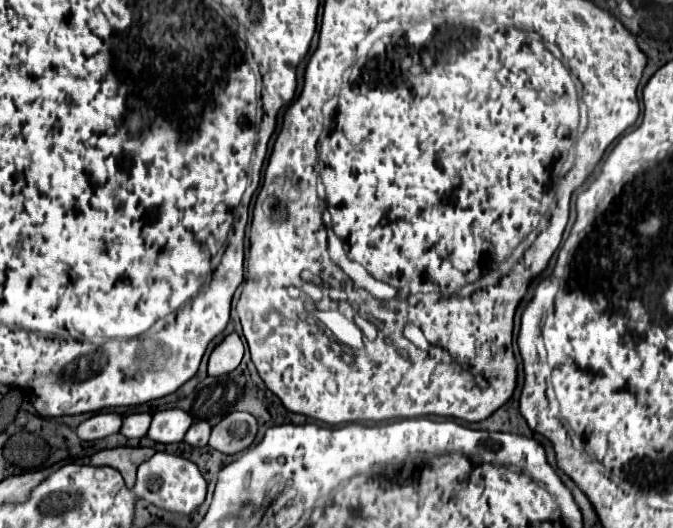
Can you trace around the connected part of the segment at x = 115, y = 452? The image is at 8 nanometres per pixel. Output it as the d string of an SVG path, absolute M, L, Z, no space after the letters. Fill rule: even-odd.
M113 448L113 450L101 450L89 458L91 466L113 466L117 468L123 478L127 480L127 486L133 488L135 484L135 472L137 466L145 460L149 460L155 454L153 448Z

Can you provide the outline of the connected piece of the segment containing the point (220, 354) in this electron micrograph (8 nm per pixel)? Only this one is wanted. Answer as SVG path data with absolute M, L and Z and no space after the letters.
M233 332L213 348L209 356L209 376L221 376L235 370L241 364L241 358L243 358L243 342Z

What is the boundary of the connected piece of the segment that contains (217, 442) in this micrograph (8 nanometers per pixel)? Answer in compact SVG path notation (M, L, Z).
M231 412L211 432L209 446L223 454L247 450L257 436L257 420L249 412Z

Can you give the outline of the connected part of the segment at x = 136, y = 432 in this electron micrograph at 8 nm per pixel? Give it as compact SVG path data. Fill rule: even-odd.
M145 412L145 414L131 414L123 420L123 426L121 426L121 434L125 438L143 438L149 430L149 424L151 424L151 414Z

